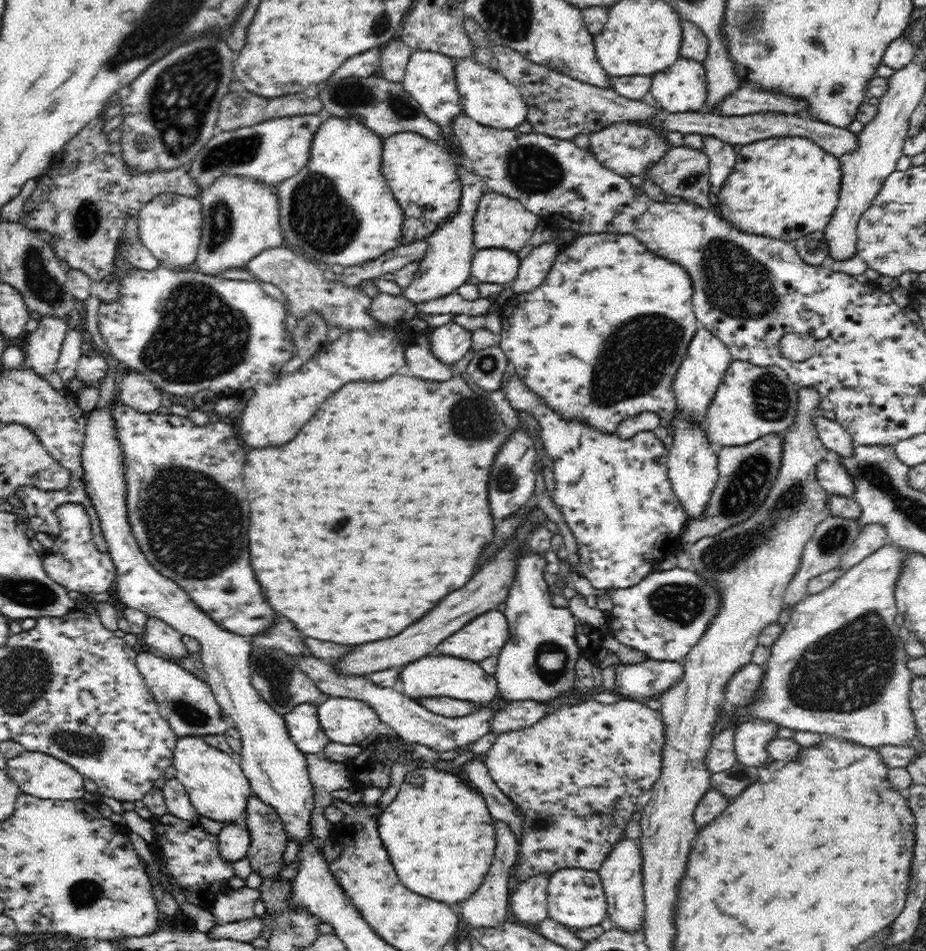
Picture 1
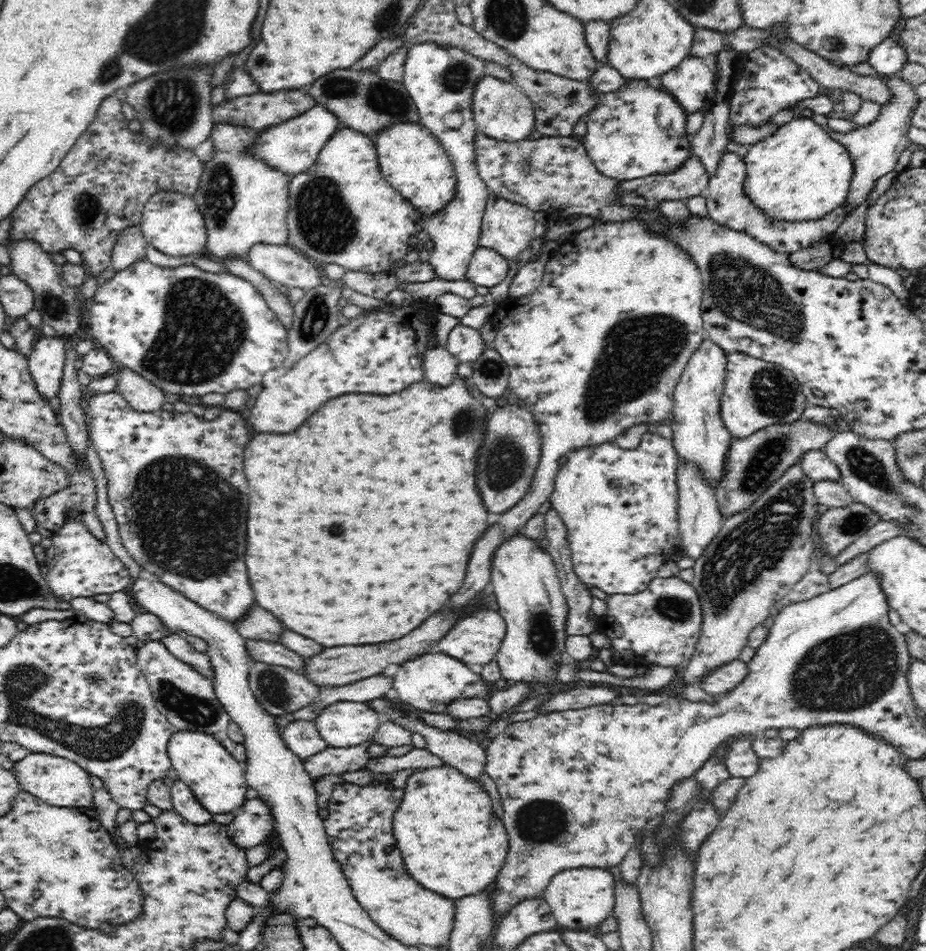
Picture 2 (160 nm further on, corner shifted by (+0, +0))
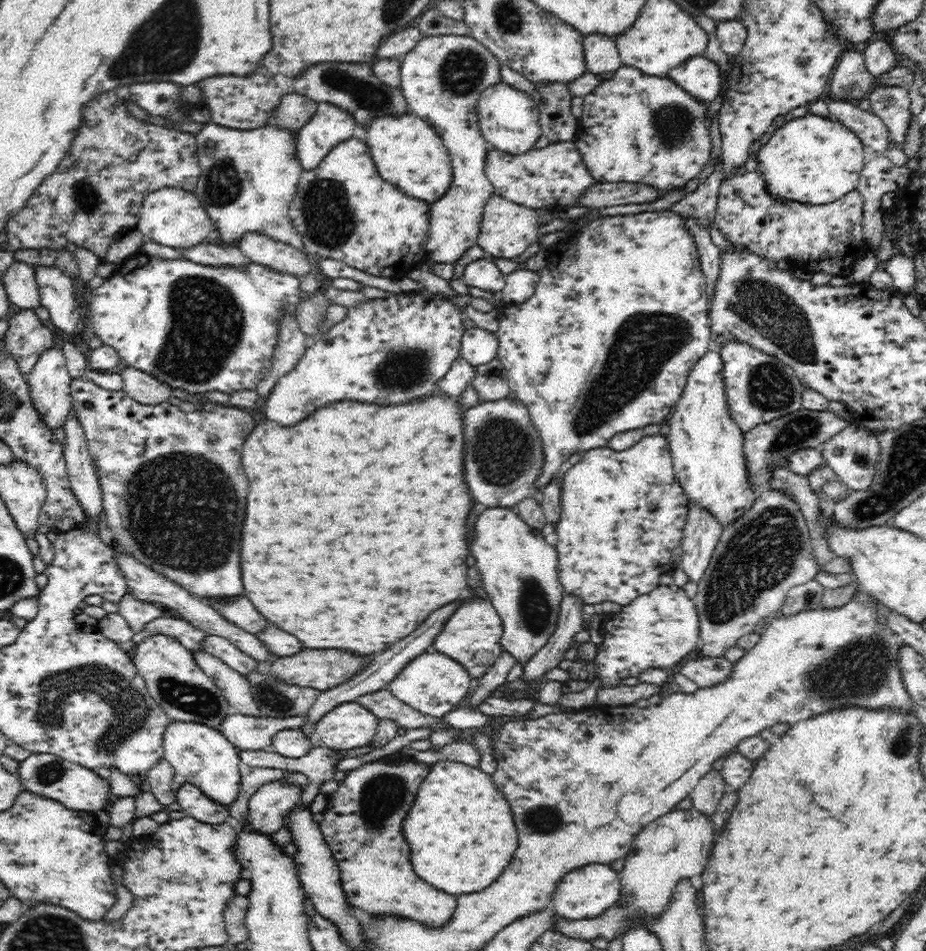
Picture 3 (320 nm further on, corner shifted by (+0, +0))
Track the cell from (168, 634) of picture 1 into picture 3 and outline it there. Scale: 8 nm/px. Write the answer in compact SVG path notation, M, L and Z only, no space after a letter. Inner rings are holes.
M204 652L194 655L198 667L217 685L226 701L236 709L236 713L251 718L262 717L262 712L246 676L229 668L225 662Z

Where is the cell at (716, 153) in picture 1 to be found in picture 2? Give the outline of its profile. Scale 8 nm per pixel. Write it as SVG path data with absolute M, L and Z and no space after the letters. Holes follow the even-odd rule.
M727 151L722 155L720 168L718 168L716 176L709 178L708 188L705 193L707 216L719 226L748 234L751 238L768 245L776 253L790 254L808 248L814 243L831 240L853 209L847 208L848 200L846 200L832 212L824 214L822 218L804 221L778 221L775 218L770 218L761 208L758 208L750 201L746 191L744 191L746 174L748 174L748 171L746 171L745 163L738 155Z

